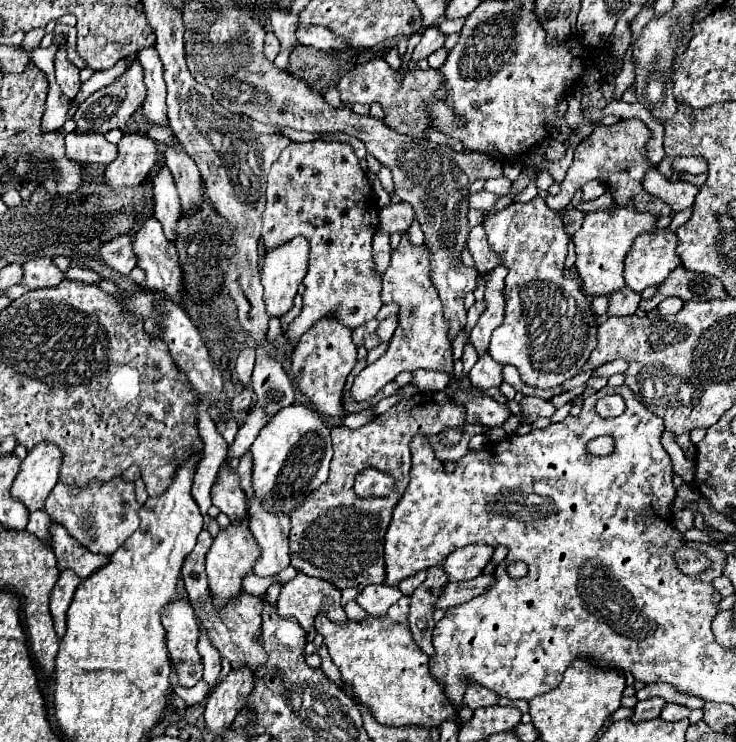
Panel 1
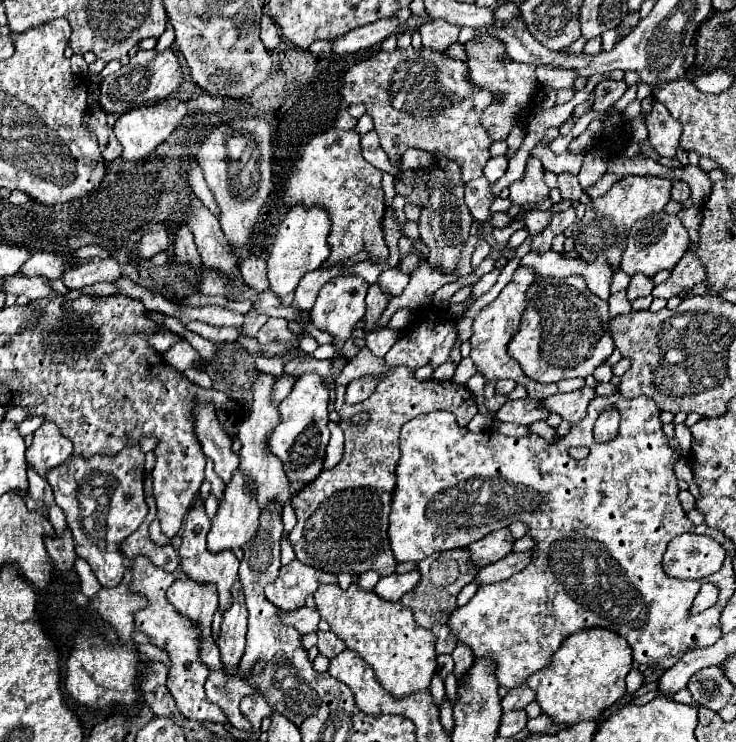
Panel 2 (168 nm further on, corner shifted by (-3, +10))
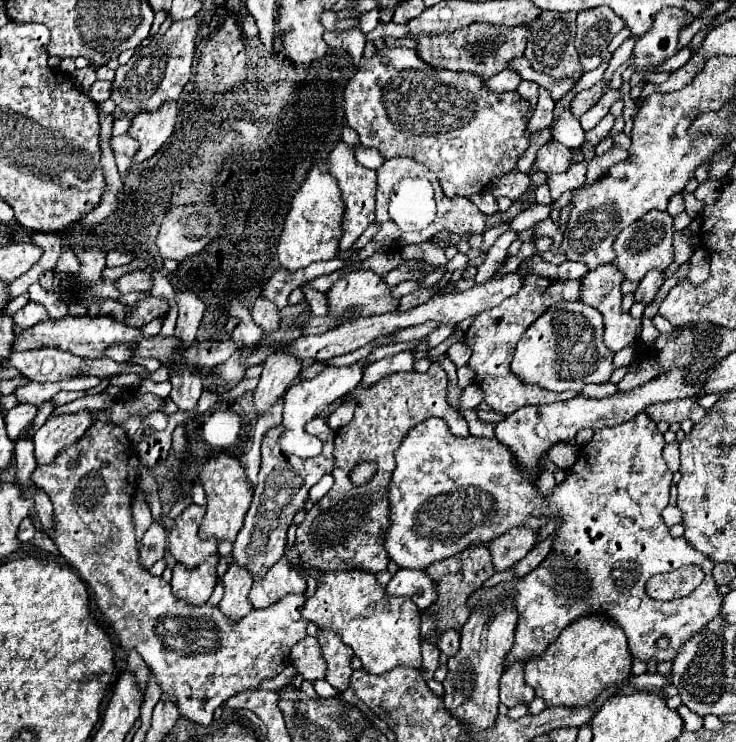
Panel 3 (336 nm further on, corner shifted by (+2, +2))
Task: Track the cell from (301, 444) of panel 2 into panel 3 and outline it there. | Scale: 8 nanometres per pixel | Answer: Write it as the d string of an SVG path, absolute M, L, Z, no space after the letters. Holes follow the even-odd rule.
M367 357L355 361L355 363L347 365L347 367L325 367L317 377L301 381L299 385L295 385L295 387L291 387L287 391L285 409L283 409L285 433L281 437L281 449L287 455L297 455L301 459L307 459L307 457L313 457L313 455L321 453L323 443L317 437L305 433L305 423L315 419L331 401L341 401L343 397L347 397L347 393L351 393L359 385L365 367L367 367Z

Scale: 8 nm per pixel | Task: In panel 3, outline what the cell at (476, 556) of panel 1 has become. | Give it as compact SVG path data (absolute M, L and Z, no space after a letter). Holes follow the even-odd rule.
M513 527L501 537L493 539L489 543L493 565L497 571L505 571L513 567L517 561L521 561L537 543L539 529L529 529L529 527Z

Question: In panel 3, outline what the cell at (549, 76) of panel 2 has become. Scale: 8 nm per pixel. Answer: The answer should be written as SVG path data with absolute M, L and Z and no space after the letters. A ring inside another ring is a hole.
M505 69L499 75L487 79L487 87L493 91L515 91L519 83L521 83L521 77L513 69Z

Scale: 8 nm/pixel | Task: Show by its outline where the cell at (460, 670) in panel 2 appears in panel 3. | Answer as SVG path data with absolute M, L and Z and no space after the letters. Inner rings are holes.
M447 629L445 633L439 635L437 645L439 645L441 653L451 657L451 653L455 653L455 649L459 649L459 633L455 629Z

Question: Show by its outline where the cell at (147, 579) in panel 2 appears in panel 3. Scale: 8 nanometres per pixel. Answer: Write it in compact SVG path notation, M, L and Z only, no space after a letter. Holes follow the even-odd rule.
M95 421L91 429L87 429L87 433L77 443L65 447L51 465L37 465L37 469L31 473L31 479L49 495L53 503L55 525L49 533L49 539L93 591L97 605L117 631L123 649L135 649L143 657L143 661L159 679L163 693L177 697L183 717L201 725L209 725L213 721L215 707L241 691L259 689L261 681L273 679L289 665L291 647L307 637L307 621L301 615L301 607L305 605L307 595L285 595L267 609L253 609L237 621L229 619L219 611L219 607L209 603L199 607L173 597L171 587L163 577L153 577L139 565L135 523L131 515L131 499L137 489L137 465L139 459L127 433L119 425Z

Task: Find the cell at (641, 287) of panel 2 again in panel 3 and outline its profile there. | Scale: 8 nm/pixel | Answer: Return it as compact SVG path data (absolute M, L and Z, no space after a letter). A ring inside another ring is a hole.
M651 269L651 271L643 277L643 281L639 283L639 287L637 287L637 291L635 291L635 301L645 301L645 303L649 303L649 301L657 295L657 291L661 289L663 281L665 281L665 271Z

